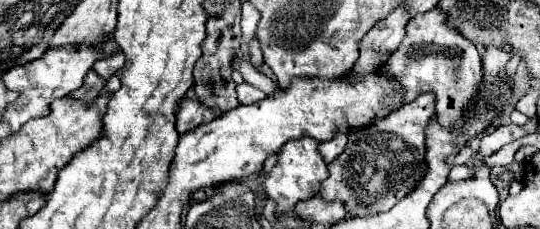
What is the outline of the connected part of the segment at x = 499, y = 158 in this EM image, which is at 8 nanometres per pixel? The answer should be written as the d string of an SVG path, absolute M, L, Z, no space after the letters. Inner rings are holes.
M513 141L513 143L509 143L509 145L501 147L497 153L493 153L493 155L485 161L485 165L487 165L487 167L509 165L509 163L513 161L513 155L515 155L515 151L517 151L519 147L521 147L521 141Z

